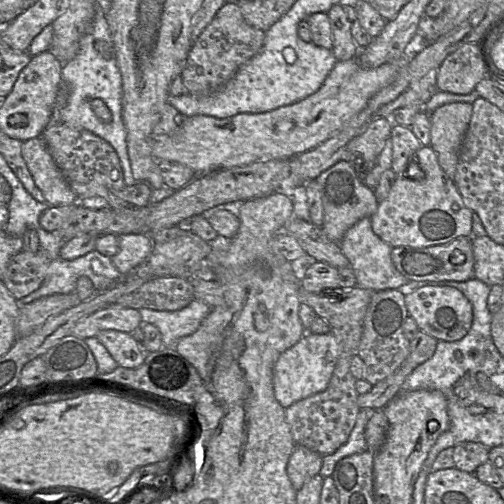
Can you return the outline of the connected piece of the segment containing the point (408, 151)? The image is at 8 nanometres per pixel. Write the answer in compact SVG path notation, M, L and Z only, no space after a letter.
M393 125L390 133L392 144L392 167L398 175L404 174L405 169L416 157L416 152L422 146L409 127Z

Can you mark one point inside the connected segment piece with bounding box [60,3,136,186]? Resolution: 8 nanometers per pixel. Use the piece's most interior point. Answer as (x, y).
(93, 73)

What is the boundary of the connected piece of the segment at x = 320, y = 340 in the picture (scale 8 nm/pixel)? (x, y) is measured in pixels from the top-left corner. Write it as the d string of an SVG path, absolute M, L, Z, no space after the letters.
M331 331L326 334L305 335L291 348L284 351L276 361L273 370L274 395L285 409L297 401L324 391L331 379L339 357L339 344Z

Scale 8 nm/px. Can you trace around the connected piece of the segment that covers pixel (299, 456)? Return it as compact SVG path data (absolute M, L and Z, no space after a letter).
M303 445L295 446L287 464L288 477L296 491L320 473L323 456Z

